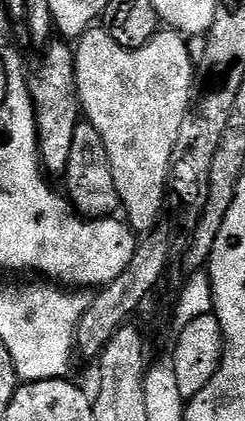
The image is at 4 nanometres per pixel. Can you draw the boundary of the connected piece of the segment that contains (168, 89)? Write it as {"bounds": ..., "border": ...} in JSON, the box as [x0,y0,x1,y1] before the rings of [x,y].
{"bounds":[74,25,193,233],"border":[[[95,25],[74,44],[79,105],[86,122],[91,123],[93,129],[101,133],[101,141],[105,141],[113,181],[119,194],[119,206],[131,230],[136,233],[150,233],[160,222],[167,177],[171,174],[173,145],[177,141],[181,123],[192,107],[193,59],[191,63],[187,43],[188,40],[174,30],[163,29],[141,49],[130,51],[117,45],[117,41],[113,41],[102,26]]]}

